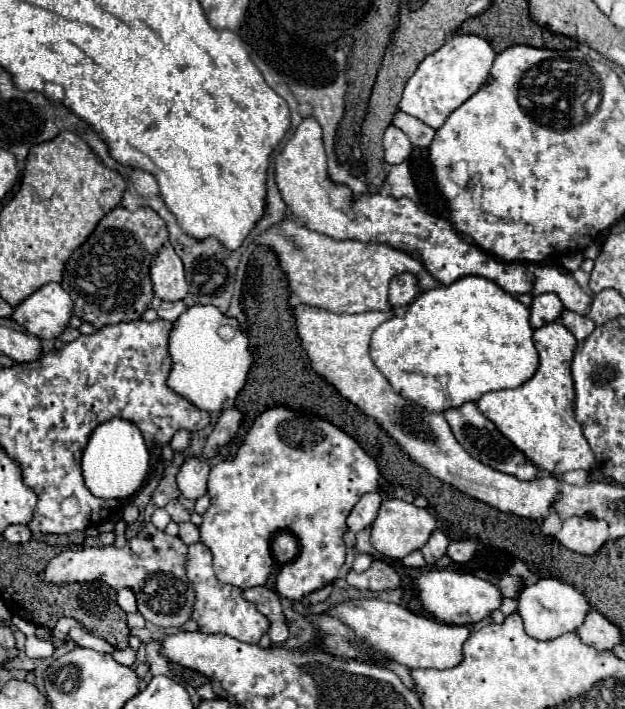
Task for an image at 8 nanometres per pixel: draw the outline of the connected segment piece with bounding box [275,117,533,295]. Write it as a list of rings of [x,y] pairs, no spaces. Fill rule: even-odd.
[[[307,117],[301,121],[291,141],[275,159],[275,183],[289,213],[299,217],[313,231],[319,231],[333,239],[375,241],[387,243],[405,253],[417,253],[425,269],[443,285],[451,285],[453,281],[465,275],[479,275],[495,281],[511,295],[531,291],[533,277],[529,277],[527,267],[523,263],[503,263],[487,255],[479,247],[465,243],[449,221],[425,213],[407,197],[395,199],[377,193],[361,195],[353,203],[351,191],[347,187],[335,185],[327,179],[327,159],[321,141],[321,125],[315,117]]]

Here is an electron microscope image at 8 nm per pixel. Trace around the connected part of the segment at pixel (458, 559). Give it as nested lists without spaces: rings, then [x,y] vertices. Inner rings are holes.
[[[461,539],[461,541],[451,541],[447,555],[455,561],[455,563],[467,563],[473,559],[473,555],[479,549],[479,541],[475,539]]]

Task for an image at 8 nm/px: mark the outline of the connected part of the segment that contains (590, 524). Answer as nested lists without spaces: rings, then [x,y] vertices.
[[[569,517],[563,521],[557,539],[561,545],[575,553],[593,555],[609,539],[609,525],[603,519]]]

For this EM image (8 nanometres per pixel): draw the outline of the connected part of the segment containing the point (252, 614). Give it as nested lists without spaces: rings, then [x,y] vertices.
[[[203,543],[189,545],[187,577],[189,577],[191,585],[195,587],[195,595],[197,595],[193,619],[199,623],[199,631],[203,631],[203,633],[225,633],[237,641],[251,643],[251,645],[259,643],[261,635],[267,633],[267,629],[269,629],[265,615],[261,615],[253,603],[249,603],[241,597],[239,587],[223,585],[217,581],[213,567],[211,567],[211,551],[207,551],[207,547],[203,547]]]

